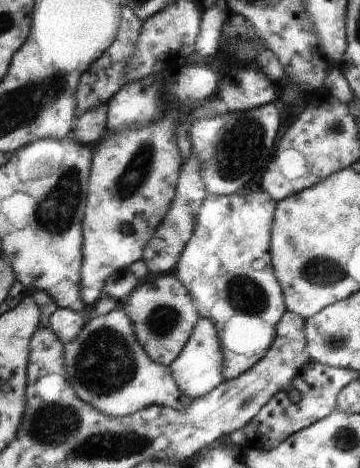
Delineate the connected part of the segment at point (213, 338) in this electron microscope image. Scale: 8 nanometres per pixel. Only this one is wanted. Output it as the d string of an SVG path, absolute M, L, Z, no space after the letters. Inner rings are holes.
M200 317L198 320L199 327L194 327L195 339L191 339L191 343L186 343L187 351L183 351L183 355L179 354L179 359L175 359L172 365L179 389L192 400L202 398L227 380L224 376L223 347L217 326L207 318Z

